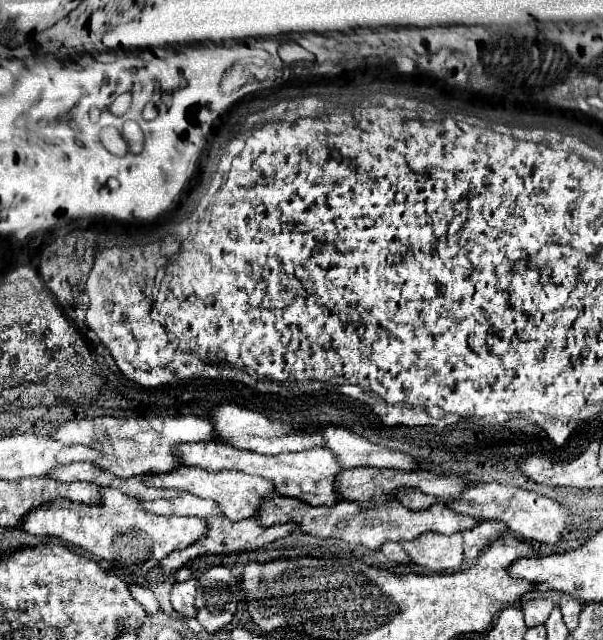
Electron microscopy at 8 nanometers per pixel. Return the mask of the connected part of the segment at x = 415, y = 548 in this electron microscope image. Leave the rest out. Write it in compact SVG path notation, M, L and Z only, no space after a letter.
M423 533L421 537L401 543L411 561L429 571L455 571L463 563L463 537Z

